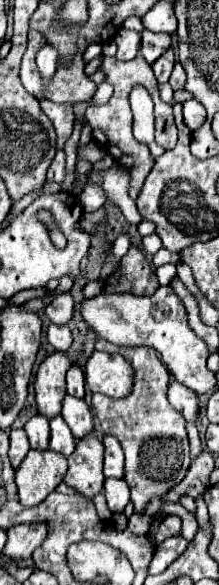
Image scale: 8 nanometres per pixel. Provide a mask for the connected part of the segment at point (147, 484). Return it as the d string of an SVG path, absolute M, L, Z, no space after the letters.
M104 338L96 340L96 350L110 354L122 354L136 370L136 382L130 398L106 398L102 394L92 396L92 408L100 420L104 434L112 434L124 448L124 480L132 490L132 504L136 514L144 514L148 502L158 496L166 496L176 484L180 484L190 468L190 448L186 436L186 420L174 410L166 398L166 386L170 374L156 356L154 348L126 348L114 346Z

